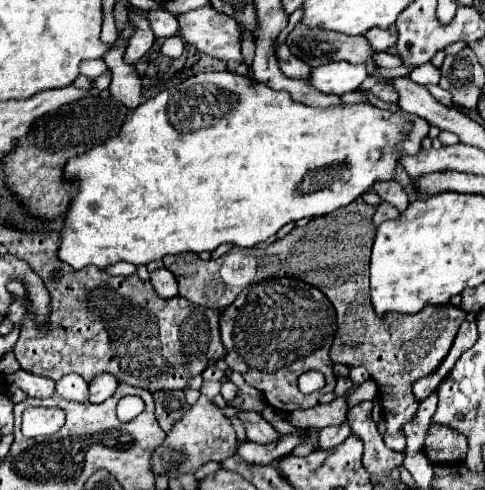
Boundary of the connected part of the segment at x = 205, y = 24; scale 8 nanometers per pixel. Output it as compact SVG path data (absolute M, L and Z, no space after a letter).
M205 6L187 14L177 14L177 22L181 38L199 52L219 60L243 62L239 28L231 16Z

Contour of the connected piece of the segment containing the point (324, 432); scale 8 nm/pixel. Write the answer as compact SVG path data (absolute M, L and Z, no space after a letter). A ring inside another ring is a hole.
M347 422L339 424L339 426L327 426L319 430L319 448L335 448L337 444L341 444L343 440L347 440L351 436L351 426Z

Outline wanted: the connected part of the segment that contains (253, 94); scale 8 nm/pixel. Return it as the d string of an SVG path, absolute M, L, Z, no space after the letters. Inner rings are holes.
M203 72L189 80L185 80L179 86L171 86L163 92L159 92L155 98L147 100L145 104L139 104L135 110L131 110L127 122L121 126L119 134L115 138L109 138L107 142L91 148L85 154L79 154L75 158L69 158L69 162L63 168L65 178L79 188L79 192L73 196L63 228L61 228L61 246L59 246L59 260L69 264L75 270L81 270L89 264L95 264L99 268L113 266L117 262L131 262L135 266L149 264L153 260L161 260L167 254L181 254L181 252L213 252L217 246L231 242L241 248L251 248L259 242L265 242L269 236L277 234L287 222L301 220L301 218L313 218L329 214L349 202L353 202L357 196L367 192L373 182L377 180L393 180L393 170L405 154L403 142L409 132L421 132L421 140L429 132L427 120L419 116L411 116L409 112L389 112L381 110L377 106L369 104L347 104L347 106L329 106L329 108L311 108L305 104L297 104L291 100L289 92L277 92L261 82L251 82L247 76L239 76L233 72Z

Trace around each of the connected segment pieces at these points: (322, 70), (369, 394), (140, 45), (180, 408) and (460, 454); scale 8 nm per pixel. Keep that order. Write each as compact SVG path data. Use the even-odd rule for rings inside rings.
M331 62L311 70L311 86L323 94L347 94L357 90L357 86L365 80L367 70L365 64L347 64L347 62Z
M367 380L351 396L347 396L347 408L353 408L355 404L361 404L365 400L373 400L375 396L377 396L377 386L373 380Z
M129 10L129 20L133 20L135 32L133 32L133 36L129 38L127 52L125 52L125 62L135 64L135 62L153 46L155 36L153 36L153 32L151 32L151 28L149 28L149 22L147 22L141 14Z
M175 390L175 392L155 392L155 416L159 426L167 432L189 408L189 404L185 402L185 394L183 390Z
M431 420L423 450L431 466L459 466L465 462L467 438L463 434L457 434L453 428L435 424Z

